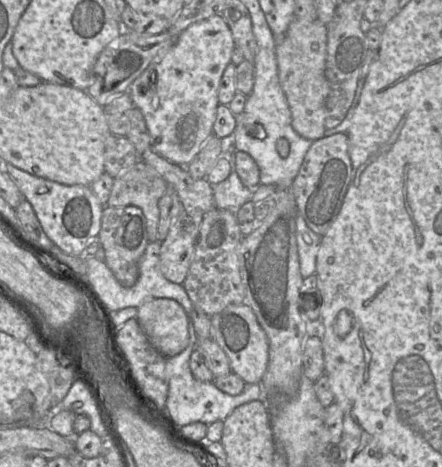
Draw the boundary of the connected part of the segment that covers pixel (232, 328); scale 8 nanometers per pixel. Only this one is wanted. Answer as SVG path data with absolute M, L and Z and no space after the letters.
M244 304L228 305L221 313L213 315L210 321L210 338L227 355L232 373L238 375L247 384L259 384L267 370L269 345L251 308Z

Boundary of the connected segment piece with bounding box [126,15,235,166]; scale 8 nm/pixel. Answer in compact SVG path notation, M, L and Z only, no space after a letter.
M222 15L193 23L170 49L155 59L129 86L128 93L145 119L150 149L168 161L187 166L213 134L218 88L235 48L232 33Z

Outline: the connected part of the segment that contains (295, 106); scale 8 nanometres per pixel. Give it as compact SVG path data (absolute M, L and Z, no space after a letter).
M294 18L281 42L276 44L279 80L291 111L292 127L301 137L315 141L325 137L326 100L329 84L325 76L327 55L327 29L319 19L313 22Z

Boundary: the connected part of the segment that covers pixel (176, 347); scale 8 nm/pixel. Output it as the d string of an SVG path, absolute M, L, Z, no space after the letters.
M157 298L145 302L137 308L137 316L135 318L151 346L164 357L174 357L188 346L191 319L177 301Z

